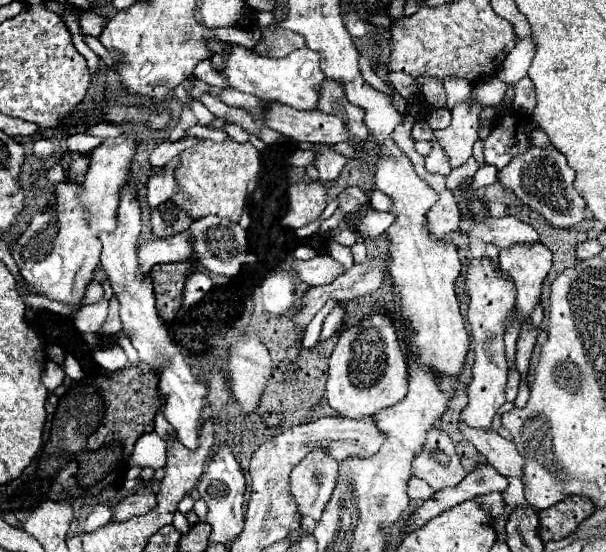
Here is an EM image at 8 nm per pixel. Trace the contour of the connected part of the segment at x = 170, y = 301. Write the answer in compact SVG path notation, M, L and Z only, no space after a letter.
M192 261L186 263L164 263L156 265L148 275L154 283L156 309L160 317L170 323L176 317L176 311L182 305L184 279L192 273Z

